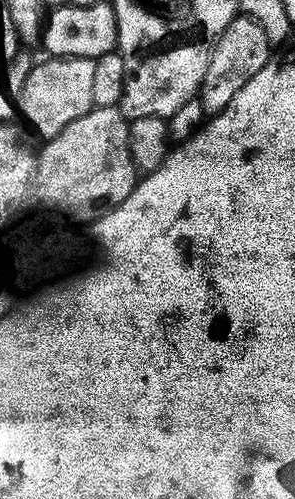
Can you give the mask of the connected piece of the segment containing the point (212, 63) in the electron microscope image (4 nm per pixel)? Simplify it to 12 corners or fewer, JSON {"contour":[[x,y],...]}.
{"contour":[[237,16],[208,58],[198,99],[221,114],[266,64],[266,32]]}

